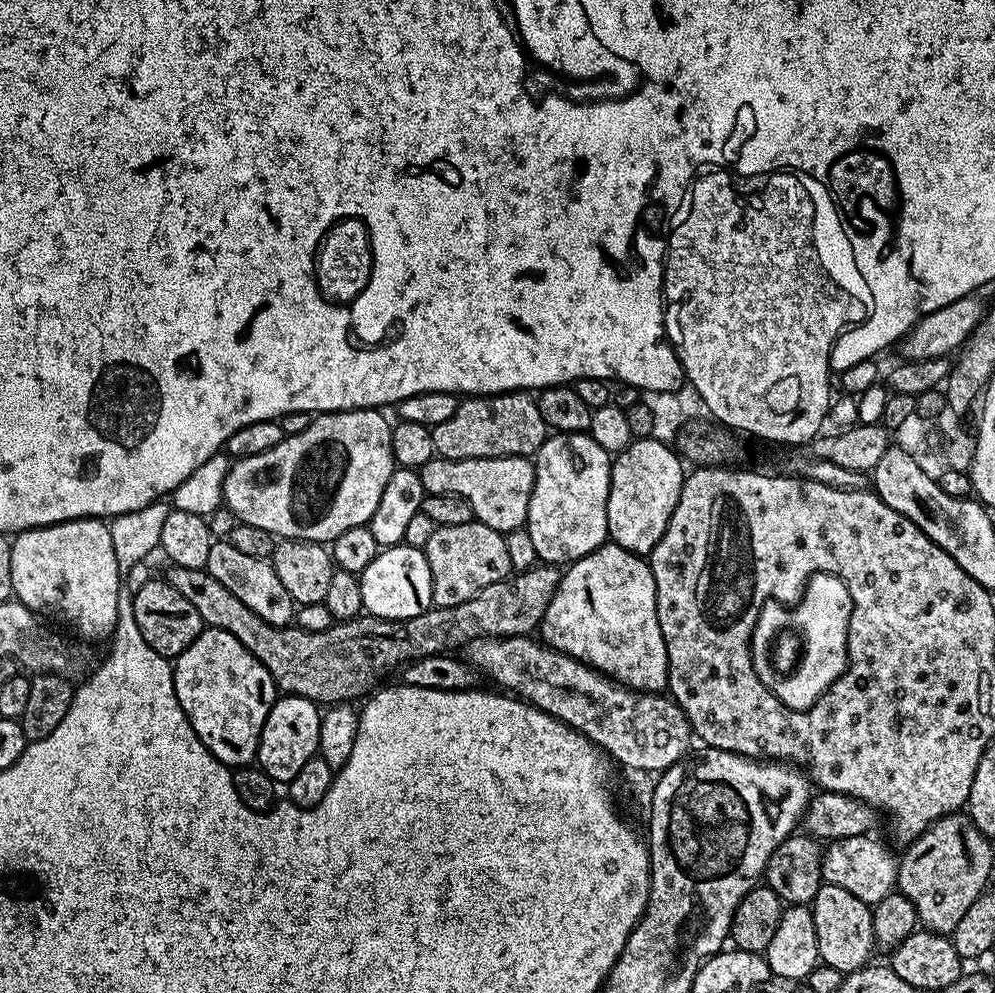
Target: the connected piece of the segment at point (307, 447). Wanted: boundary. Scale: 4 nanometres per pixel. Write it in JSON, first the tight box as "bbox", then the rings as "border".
{"bbox":[223,408,394,545],"border":[[[347,408],[344,412],[322,412],[313,415],[310,426],[293,436],[285,436],[274,450],[266,450],[266,454],[254,454],[254,458],[242,458],[235,461],[229,467],[224,483],[223,503],[236,516],[237,521],[250,526],[258,526],[258,530],[266,530],[285,540],[309,540],[315,544],[327,545],[354,526],[362,526],[371,520],[375,508],[378,506],[378,498],[382,498],[382,490],[386,490],[386,482],[390,482],[390,474],[394,467],[392,459],[392,447],[390,446],[390,434],[392,424],[384,417],[383,411],[374,408]]]}

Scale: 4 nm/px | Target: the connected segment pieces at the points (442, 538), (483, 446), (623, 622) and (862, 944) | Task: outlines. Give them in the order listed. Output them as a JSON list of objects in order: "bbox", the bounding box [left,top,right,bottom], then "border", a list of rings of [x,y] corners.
[{"bbox":[422,522,513,608],"border":[[[479,522],[436,527],[422,550],[430,566],[433,605],[438,608],[458,606],[458,602],[474,598],[474,594],[486,590],[486,586],[494,586],[494,582],[502,582],[513,575],[505,537],[505,533]]]},{"bbox":[432,391,550,460],"border":[[[531,391],[499,392],[496,396],[470,396],[460,400],[458,410],[454,415],[446,418],[446,422],[432,427],[434,450],[436,455],[447,460],[461,460],[462,458],[502,458],[503,456],[535,457],[538,449],[543,446],[550,435],[548,423],[536,405],[537,397]]]},{"bbox":[538,542,668,694],"border":[[[606,542],[563,569],[558,590],[554,590],[550,606],[546,606],[538,636],[549,648],[589,664],[597,672],[638,692],[660,694],[668,687],[668,655],[656,613],[656,587],[652,565],[645,557],[617,544]]]},{"bbox":[810,883,876,974],"border":[[[821,883],[818,894],[813,898],[810,907],[814,918],[814,930],[818,934],[818,954],[821,961],[834,966],[834,970],[845,974],[857,972],[858,969],[865,967],[869,963],[868,955],[874,952],[876,943],[872,925],[872,908],[858,898],[854,898],[854,894],[850,894],[850,890],[842,890],[842,886],[825,883]]]}]

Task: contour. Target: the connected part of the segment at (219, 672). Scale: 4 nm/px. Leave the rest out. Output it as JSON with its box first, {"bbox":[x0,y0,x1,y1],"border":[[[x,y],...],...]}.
{"bbox":[174,627,278,766],"border":[[[205,627],[181,656],[175,657],[174,686],[178,702],[198,738],[224,764],[248,766],[256,760],[262,726],[278,699],[278,689],[266,666],[221,628]]]}

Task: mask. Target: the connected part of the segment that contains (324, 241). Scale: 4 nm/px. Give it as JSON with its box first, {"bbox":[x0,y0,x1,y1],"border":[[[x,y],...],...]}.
{"bbox":[312,212,376,309],"border":[[[360,212],[332,216],[312,244],[312,288],[316,288],[320,304],[352,309],[352,304],[372,289],[372,276],[376,276],[376,232],[372,232],[371,218],[360,216]]]}

